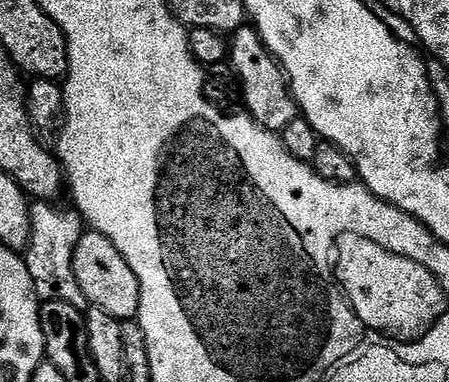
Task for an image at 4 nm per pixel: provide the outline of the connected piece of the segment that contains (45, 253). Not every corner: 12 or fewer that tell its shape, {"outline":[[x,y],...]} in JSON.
{"outline":[[30,205],[24,259],[41,301],[89,305],[73,250],[85,232],[74,209]]}

